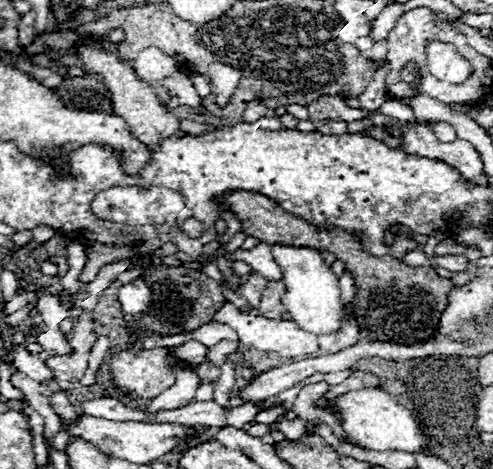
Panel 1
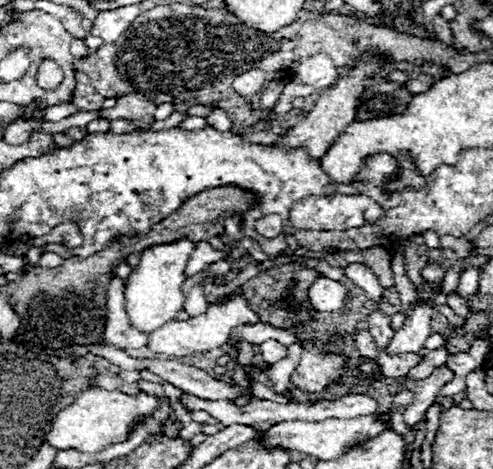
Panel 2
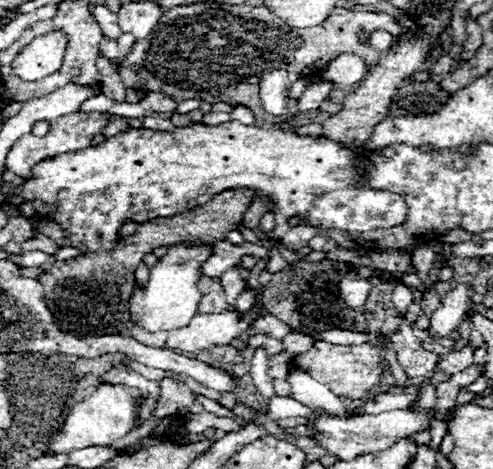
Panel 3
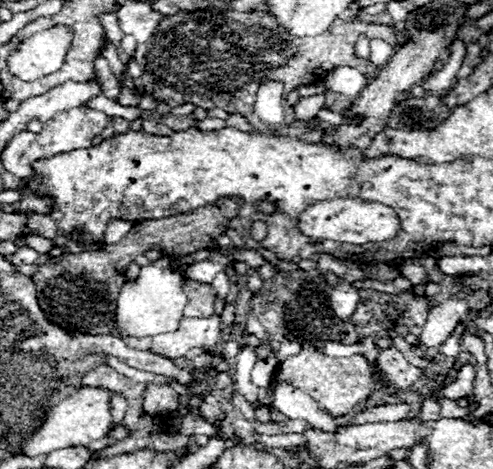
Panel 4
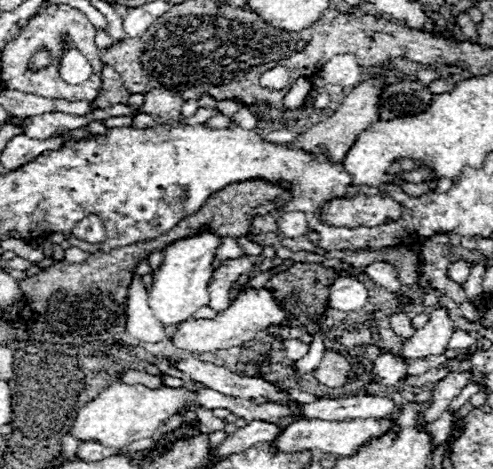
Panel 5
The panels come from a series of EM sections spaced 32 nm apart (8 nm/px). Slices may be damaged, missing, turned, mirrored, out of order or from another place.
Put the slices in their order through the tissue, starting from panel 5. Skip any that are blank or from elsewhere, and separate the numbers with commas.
5, 2, 1, 3, 4

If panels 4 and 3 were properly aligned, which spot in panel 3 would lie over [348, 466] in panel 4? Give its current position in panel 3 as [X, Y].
[367, 454]

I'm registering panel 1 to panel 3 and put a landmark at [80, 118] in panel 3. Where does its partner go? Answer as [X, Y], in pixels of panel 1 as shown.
[406, 123]

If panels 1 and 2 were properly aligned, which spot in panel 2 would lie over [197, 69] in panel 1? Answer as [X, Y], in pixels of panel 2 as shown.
[275, 76]

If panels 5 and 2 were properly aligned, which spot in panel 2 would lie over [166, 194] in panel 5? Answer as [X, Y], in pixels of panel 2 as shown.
[142, 198]

